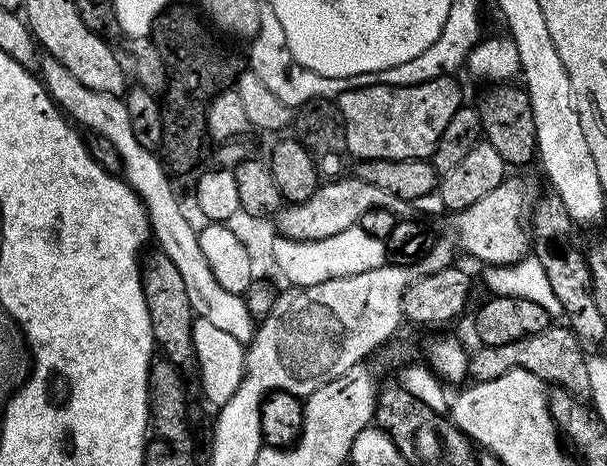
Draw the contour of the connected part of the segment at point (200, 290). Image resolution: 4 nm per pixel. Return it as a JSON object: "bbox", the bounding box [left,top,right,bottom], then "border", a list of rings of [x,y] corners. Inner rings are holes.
{"bbox":[39,56,255,343],"border":[[[42,56],[39,61],[40,67],[45,90],[49,92],[62,114],[82,130],[90,129],[88,131],[90,134],[107,139],[115,146],[115,151],[119,151],[124,180],[128,181],[129,186],[137,192],[137,196],[145,204],[145,211],[149,214],[152,240],[154,242],[157,240],[161,244],[158,245],[160,252],[165,253],[167,259],[171,259],[171,263],[175,263],[183,283],[187,286],[187,299],[191,299],[194,314],[207,319],[207,323],[219,327],[219,331],[235,335],[235,339],[239,339],[242,343],[251,342],[255,332],[255,322],[251,311],[247,311],[244,296],[227,291],[227,287],[223,287],[219,279],[215,279],[215,271],[211,271],[211,263],[207,263],[203,247],[199,247],[198,230],[193,229],[192,223],[185,218],[185,213],[177,202],[177,193],[169,182],[170,174],[161,164],[160,156],[152,149],[139,147],[139,142],[135,140],[124,96],[91,91],[91,87],[83,87],[83,83],[79,83],[79,79],[75,79],[75,75],[71,75],[71,71],[67,71],[67,67],[63,67],[61,61],[51,56]]]}

